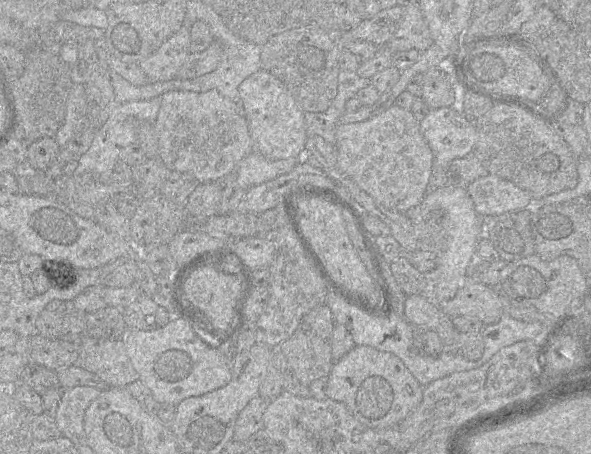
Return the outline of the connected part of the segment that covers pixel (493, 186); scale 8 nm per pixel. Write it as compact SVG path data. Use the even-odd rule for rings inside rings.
M491 173L477 178L466 189L476 212L482 217L510 215L529 208L533 203L527 191Z

